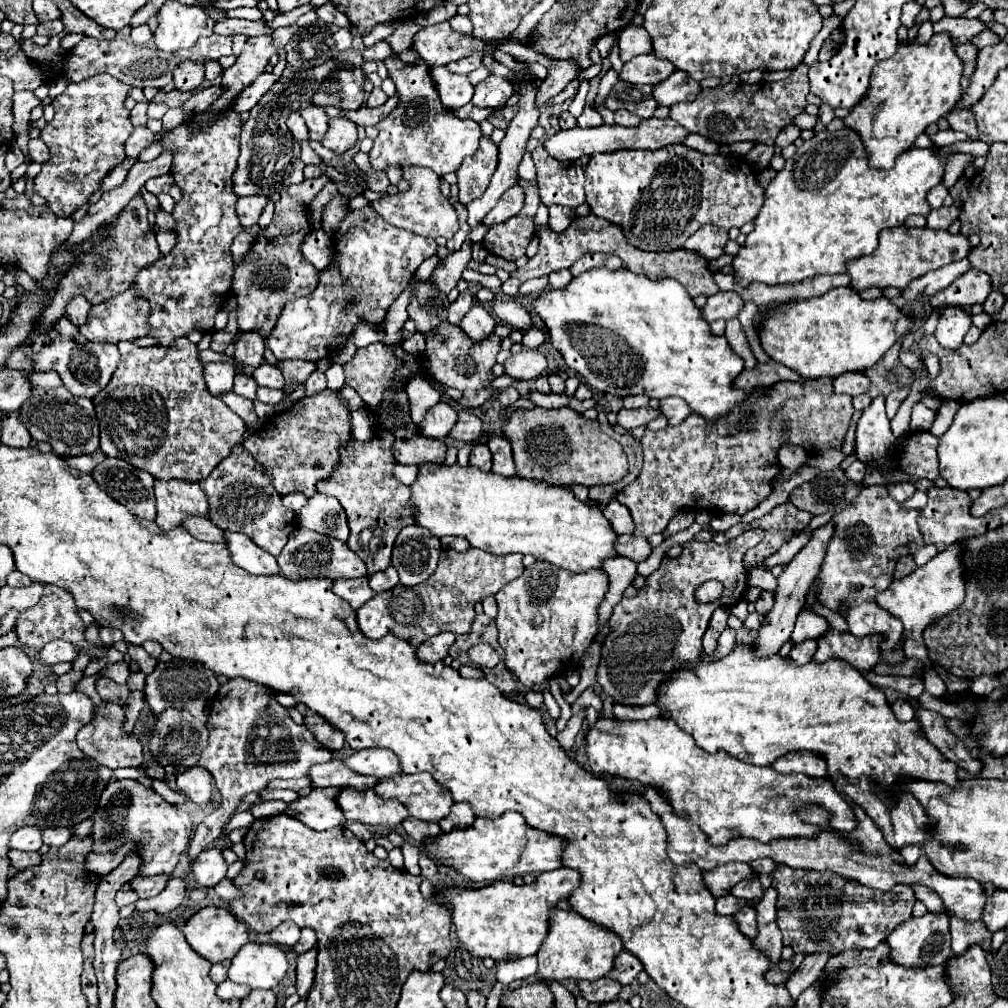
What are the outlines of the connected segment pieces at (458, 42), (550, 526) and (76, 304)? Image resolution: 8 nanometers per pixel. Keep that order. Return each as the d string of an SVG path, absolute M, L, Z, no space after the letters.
M442 22L418 30L412 48L428 66L444 66L474 52L484 52L486 42L468 34L458 34L448 26L448 22Z
M424 462L424 464L420 464L420 468L418 468L418 476L416 476L414 484L410 486L410 490L412 490L410 508L412 508L412 512L414 512L416 524L428 528L436 538L442 538L442 536L462 536L462 538L466 538L466 540L470 542L470 546L480 548L480 550L484 550L484 552L490 552L490 554L514 554L514 552L518 552L518 554L532 554L536 560L546 560L546 562L550 562L550 564L554 564L554 566L558 566L558 568L570 570L570 572L586 572L586 570L592 570L592 568L602 568L602 564L604 564L606 558L616 558L616 556L618 556L618 552L616 552L616 548L614 548L614 542L616 542L618 534L612 530L610 522L604 518L602 508L600 508L598 504L588 506L588 504L580 502L580 500L572 494L572 490L568 490L568 488L564 488L564 486L554 486L554 484L548 484L548 482L544 482L544 480L526 480L526 478L518 478L518 476L506 478L506 476L496 474L496 472L482 472L480 468L474 468L474 466L458 466L458 464L448 466L448 464Z
M74 296L72 302L66 304L66 318L68 318L74 326L80 326L80 324L86 322L86 316L88 316L90 306L92 306L92 304L88 304L86 298Z

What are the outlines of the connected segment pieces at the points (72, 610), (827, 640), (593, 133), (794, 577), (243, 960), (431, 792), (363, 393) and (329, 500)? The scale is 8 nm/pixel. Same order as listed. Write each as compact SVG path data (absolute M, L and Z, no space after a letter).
M44 584L44 594L40 598L40 602L28 610L24 610L20 616L18 616L18 622L16 622L16 632L18 632L18 638L20 642L26 646L26 648L34 648L34 650L42 650L44 644L48 644L50 640L54 638L64 638L68 642L76 642L76 646L80 650L90 650L94 658L98 656L104 656L106 650L102 648L96 648L92 644L88 644L84 640L84 622L76 616L76 604L74 604L74 598L68 590L56 586L56 584Z
M830 628L824 636L818 638L818 650L814 654L814 660L824 662L828 658L840 658L860 672L872 670L878 664L882 642L882 634L856 638L850 632L836 632Z
M648 118L644 120L640 126L634 126L634 128L624 128L624 126L618 126L618 124L602 124L598 128L572 128L572 130L560 130L556 132L554 136L546 138L544 142L544 148L548 150L548 154L556 160L578 160L582 156L592 156L596 152L616 152L616 150L622 150L622 148L630 148L630 150L658 150L658 148L664 148L668 144L680 144L686 140L690 132L680 126L678 122L674 122L672 118Z
M828 522L828 524L820 526L818 530L814 530L810 542L794 556L794 560L790 564L784 566L784 570L782 570L782 574L778 578L778 588L774 592L774 600L776 600L774 608L766 614L766 624L760 628L760 634L754 640L756 650L760 650L764 654L776 654L782 648L782 644L790 638L790 634L794 630L796 616L804 608L808 590L810 590L816 574L820 572L820 562L824 560L824 550L826 550L830 538L832 538L832 522Z
M248 942L232 958L228 978L236 984L248 984L250 988L274 988L286 976L286 954L274 944Z
M428 772L420 774L400 774L396 778L384 778L376 784L376 794L384 798L398 798L408 806L410 814L420 820L440 822L450 814L454 804L452 792L448 792L440 782Z
M376 344L358 348L352 360L344 364L346 384L352 386L370 408L376 408L386 388L404 384L394 382L394 372L398 366L400 362L394 358L390 348L376 348Z
M320 492L308 498L306 506L298 514L298 524L342 542L346 542L350 536L348 518L338 498Z

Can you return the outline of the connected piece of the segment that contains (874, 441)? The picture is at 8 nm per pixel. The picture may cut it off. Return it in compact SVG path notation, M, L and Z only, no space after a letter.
M880 394L862 412L856 426L856 456L862 462L880 462L894 450L894 434L884 410L886 398Z

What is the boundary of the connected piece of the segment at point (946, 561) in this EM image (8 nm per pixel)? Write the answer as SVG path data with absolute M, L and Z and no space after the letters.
M960 542L952 544L950 548L938 552L928 564L916 568L910 576L894 580L892 586L888 586L888 590L880 592L876 598L880 606L884 606L892 616L900 618L904 624L904 636L906 636L904 656L924 662L926 668L930 668L930 658L926 644L922 640L922 630L928 626L928 622L932 622L932 618L940 618L942 614L956 610L964 602L966 580L964 580L962 556L964 546L960 546Z

